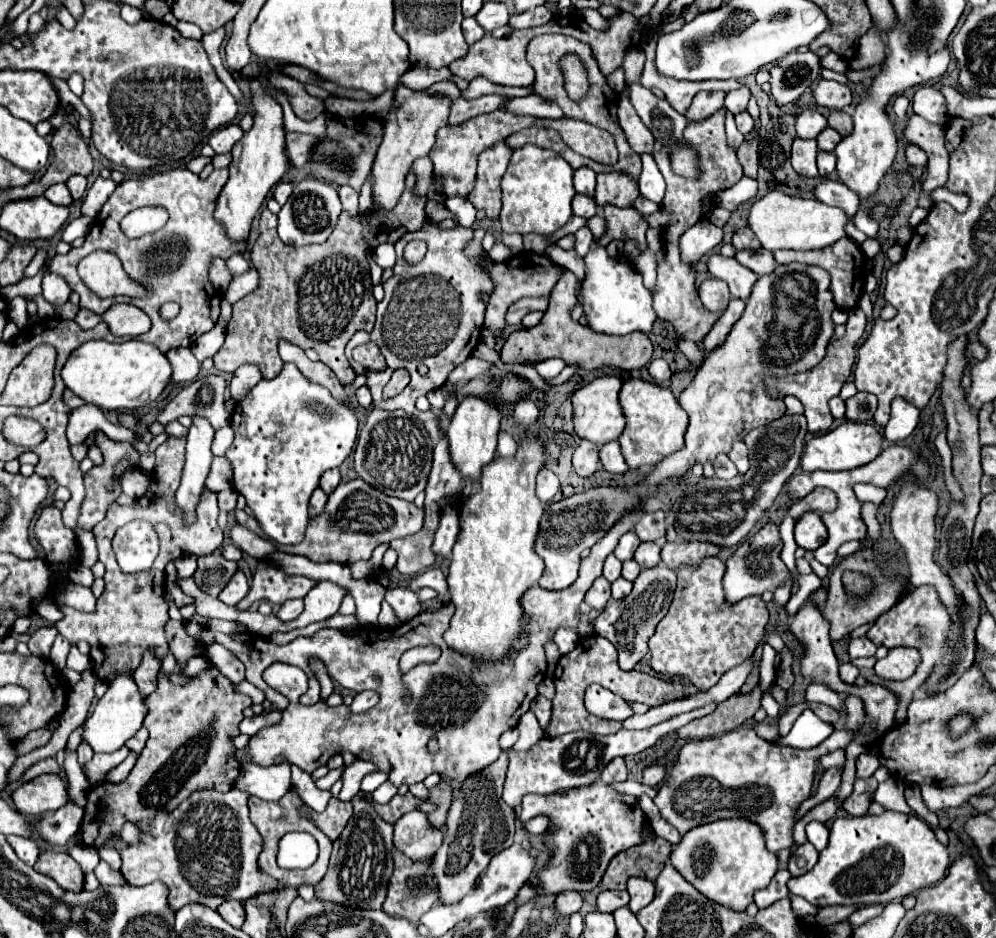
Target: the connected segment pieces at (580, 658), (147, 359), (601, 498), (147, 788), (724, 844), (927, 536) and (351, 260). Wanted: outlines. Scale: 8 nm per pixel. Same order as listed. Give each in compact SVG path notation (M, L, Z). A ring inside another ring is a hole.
M591 634L591 636L579 638L575 650L561 656L561 660L557 664L557 672L555 672L557 694L553 698L553 724L545 730L545 734L549 738L557 738L557 736L563 736L563 734L569 734L575 730L587 730L593 734L613 734L621 728L621 722L611 722L611 720L601 720L597 716L589 716L589 712L585 710L583 694L585 694L585 688L593 682L601 684L603 688L611 690L613 694L621 696L623 700L637 700L637 702L647 704L649 708L661 706L675 698L683 698L683 690L685 690L685 682L681 682L681 680L671 682L671 680L659 678L657 674L651 676L651 674L639 672L639 670L623 672L617 664L617 650L613 648L613 644L609 640L603 640L601 636Z
M141 340L121 344L111 342L85 342L71 352L61 370L65 386L81 400L99 406L101 410L135 410L153 402L171 380L171 366L167 358Z
M597 486L547 506L535 544L545 562L539 586L545 590L563 590L571 586L577 580L581 550L591 548L605 534L605 528L609 528L609 524L621 516L621 508L625 508L625 504L633 504L633 488L617 490L611 486Z
M211 668L207 674L199 674L191 678L187 686L175 686L169 682L167 676L159 676L159 686L145 700L147 716L143 720L143 726L149 730L147 746L143 748L135 768L129 772L129 776L123 782L101 782L87 792L87 804L85 814L79 826L79 832L75 834L75 844L85 844L91 848L101 848L105 844L113 844L120 840L121 828L125 822L139 824L141 828L149 828L151 820L159 812L173 812L183 800L187 800L197 790L217 790L217 792L229 792L231 790L231 778L235 776L235 762L233 762L233 746L231 738L239 734L239 722L243 720L243 708L251 706L251 698L245 694L237 694L233 690L233 684L217 670Z
M717 820L717 822L705 824L705 826L697 826L683 836L681 844L675 846L675 870L691 886L695 886L705 898L709 898L721 906L727 906L731 910L745 912L745 908L753 902L753 894L757 890L767 888L771 878L775 876L777 854L773 854L765 848L763 832L761 832L761 828L757 828L757 824L753 824L749 820Z
M907 482L907 484L901 486L901 492L899 492L899 496L893 504L891 514L889 514L889 520L891 520L893 536L901 544L901 548L905 552L905 560L909 564L909 582L913 586L923 586L923 584L933 586L937 590L939 600L947 608L947 612L951 616L957 616L959 612L963 612L965 600L961 598L961 594L953 586L951 578L945 572L941 572L941 568L933 560L935 530L937 530L935 516L937 516L937 496L935 496L935 492L929 492L925 486L917 486L913 482Z
M411 172L411 176L407 178L407 188L405 188L407 192L401 196L401 200L391 212L381 212L377 206L373 206L371 212L357 214L357 220L353 220L347 212L343 212L339 216L339 222L333 234L323 244L309 244L305 248L293 248L283 244L281 238L277 236L277 216L271 214L269 210L263 210L261 224L259 224L259 238L251 250L251 262L261 276L259 288L233 304L233 320L225 330L225 344L213 356L215 370L235 372L243 364L255 364L259 366L265 380L275 378L281 372L281 358L279 358L277 344L279 340L287 340L301 346L303 350L313 348L319 354L319 360L327 364L345 386L351 384L355 380L355 372L349 366L349 360L343 350L357 330L373 328L375 306L377 306L377 300L373 298L373 284L371 284L369 264L365 258L365 249L374 250L383 242L394 245L405 232L419 230L425 224L425 218L427 218L423 210L425 198L413 196L413 184L415 184L415 176Z

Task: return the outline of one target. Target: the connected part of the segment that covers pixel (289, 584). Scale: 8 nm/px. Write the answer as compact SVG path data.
M259 562L247 598L251 598L251 602L269 600L271 604L281 606L285 600L303 598L311 586L315 586L315 582L309 578L287 576L269 562Z

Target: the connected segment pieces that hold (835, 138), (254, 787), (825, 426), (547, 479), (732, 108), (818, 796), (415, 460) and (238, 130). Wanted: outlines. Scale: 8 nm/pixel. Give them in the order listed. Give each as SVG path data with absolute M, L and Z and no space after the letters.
M829 126L817 136L817 144L825 152L833 152L833 148L839 144L839 140L841 140L841 136L833 128L829 128Z
M287 760L269 768L247 764L241 768L241 774L233 782L233 788L257 798L273 802L281 800L291 788L291 764Z
M861 314L861 318L851 316L849 322L847 322L847 334L827 348L825 358L817 366L807 372L799 373L797 376L789 376L785 380L769 380L769 392L773 392L773 396L775 394L781 394L781 396L793 394L801 400L801 404L805 406L805 418L807 418L807 424L809 424L809 432L813 432L813 434L829 430L829 426L833 422L833 416L829 412L827 402L829 402L829 398L839 394L841 386L845 384L845 380L851 374L851 368L853 368L855 358L857 358L855 348L857 348L861 336L863 336L863 326L865 326L863 314Z
M541 468L541 472L537 474L537 492L545 504L551 502L553 496L559 492L559 480L549 468Z
M741 86L737 90L731 90L727 96L725 96L725 108L731 112L731 114L739 114L747 108L747 102L749 102L749 88Z
M831 768L831 770L827 770L823 776L821 776L821 780L819 780L819 786L817 786L817 790L813 792L813 796L811 798L807 798L807 800L803 800L801 804L799 804L799 808L795 810L795 820L799 820L803 814L807 814L811 808L815 808L817 804L821 804L823 800L827 800L827 798L831 798L833 794L835 794L835 790L839 788L839 784L841 784L841 768Z
M373 410L367 422L359 430L355 446L355 470L373 488L403 500L413 500L423 492L433 460L433 444L421 420L407 416L405 412Z
M227 124L223 126L219 132L213 132L209 138L209 146L217 152L217 154L225 154L231 152L233 144L237 140L241 140L243 136L243 128L239 124Z

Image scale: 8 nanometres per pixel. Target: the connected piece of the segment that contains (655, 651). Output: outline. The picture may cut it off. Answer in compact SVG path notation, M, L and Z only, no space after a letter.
M717 556L705 558L697 568L679 568L671 608L649 638L655 672L683 676L699 690L709 690L727 670L743 664L753 654L769 620L767 606L761 596L749 596L729 606L721 588L723 572L725 562Z

